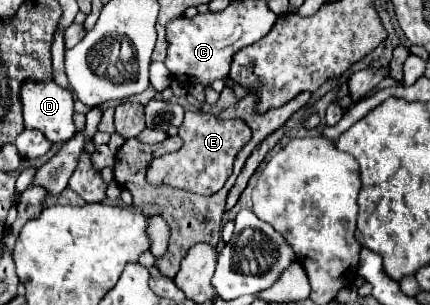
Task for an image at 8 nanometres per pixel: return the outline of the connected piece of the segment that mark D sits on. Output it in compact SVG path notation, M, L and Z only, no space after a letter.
M24 83L22 85L22 103L24 103L24 127L38 129L46 135L50 143L66 143L76 135L76 125L72 121L74 115L74 101L72 93L50 83Z

